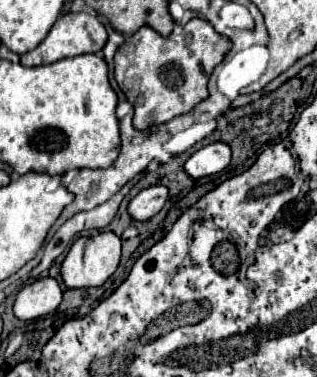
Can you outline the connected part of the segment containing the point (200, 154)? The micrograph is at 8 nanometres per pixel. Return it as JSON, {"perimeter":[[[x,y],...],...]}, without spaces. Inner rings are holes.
{"perimeter":[[[212,142],[212,144],[200,148],[198,152],[194,152],[186,160],[184,170],[190,178],[196,180],[196,178],[218,174],[228,164],[230,164],[230,146],[224,142]]]}

